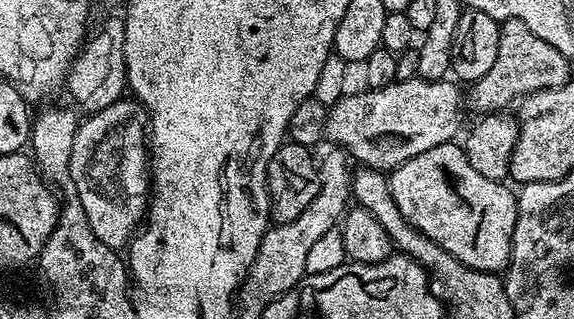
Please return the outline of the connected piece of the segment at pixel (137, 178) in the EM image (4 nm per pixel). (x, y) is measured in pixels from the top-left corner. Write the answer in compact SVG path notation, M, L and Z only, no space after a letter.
M120 98L100 112L90 113L80 123L73 138L71 155L71 177L81 206L93 226L93 234L105 242L105 246L116 250L128 247L129 241L142 225L149 203L151 177L149 175L149 117L142 104L134 98Z

